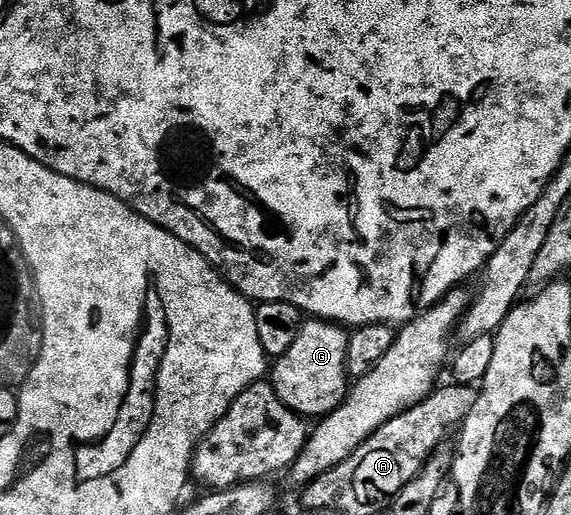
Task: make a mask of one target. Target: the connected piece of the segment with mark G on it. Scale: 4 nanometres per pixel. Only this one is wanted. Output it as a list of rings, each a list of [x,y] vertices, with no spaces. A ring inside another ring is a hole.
[[[311,317],[303,322],[301,333],[297,333],[297,338],[289,348],[289,353],[278,356],[269,371],[271,388],[275,390],[277,397],[281,397],[281,401],[285,401],[289,409],[293,409],[304,417],[310,417],[310,415],[322,417],[330,411],[336,411],[343,404],[349,390],[349,376],[345,365],[345,357],[349,349],[347,336],[348,332],[344,328],[337,323],[328,323],[326,319]]]

